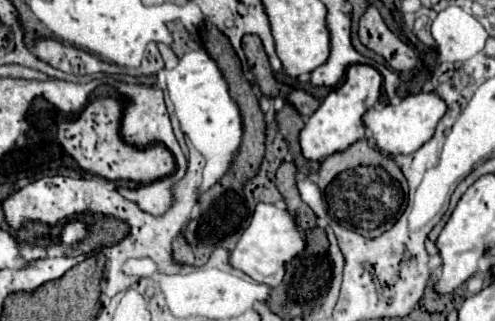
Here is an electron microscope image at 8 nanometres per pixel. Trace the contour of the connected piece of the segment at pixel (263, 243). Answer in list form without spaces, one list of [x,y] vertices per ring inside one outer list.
[[[260,203],[256,205],[254,217],[248,225],[248,229],[242,233],[236,247],[230,251],[228,263],[230,267],[246,273],[258,283],[264,283],[268,287],[278,287],[284,277],[284,265],[294,259],[302,249],[306,247],[304,233],[298,229],[294,217],[286,209],[278,209],[276,205]]]

